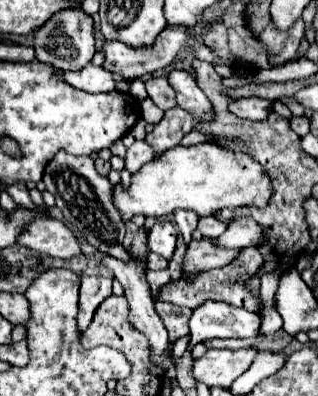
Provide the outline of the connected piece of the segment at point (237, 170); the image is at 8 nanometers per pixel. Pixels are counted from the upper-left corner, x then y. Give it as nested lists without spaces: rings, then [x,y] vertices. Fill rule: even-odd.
[[[202,143],[194,147],[174,147],[162,157],[146,163],[132,175],[132,185],[124,191],[114,187],[114,205],[124,221],[134,215],[164,217],[178,209],[194,211],[198,217],[236,207],[266,207],[274,193],[272,181],[264,167],[246,153],[224,149],[216,143]]]

